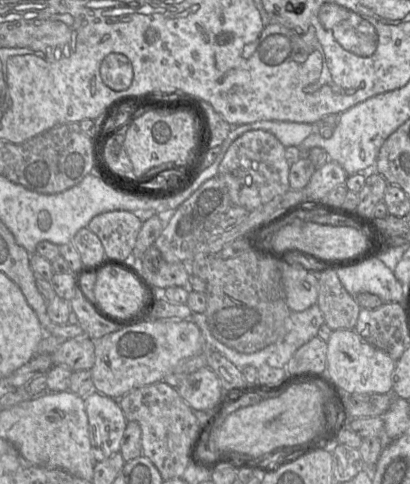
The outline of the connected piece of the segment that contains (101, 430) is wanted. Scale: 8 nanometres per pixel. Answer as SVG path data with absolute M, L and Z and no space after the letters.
M93 391L85 397L92 453L97 462L120 452L128 421L118 400Z

